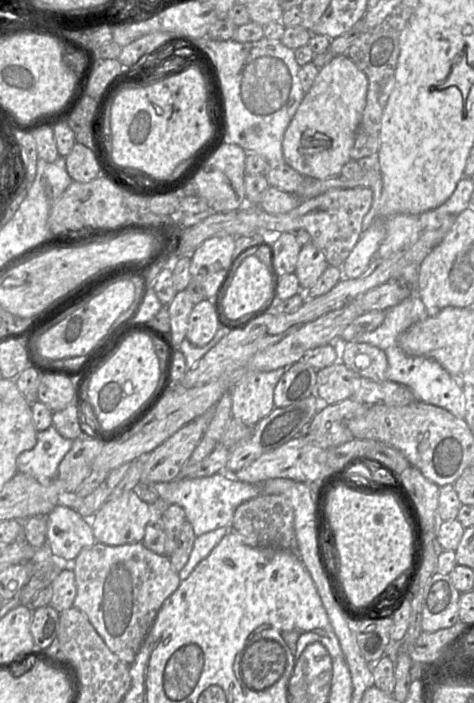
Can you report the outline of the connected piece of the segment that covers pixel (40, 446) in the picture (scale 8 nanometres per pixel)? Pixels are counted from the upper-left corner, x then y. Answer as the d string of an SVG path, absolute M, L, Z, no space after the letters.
M54 425L38 431L36 445L17 457L17 471L34 477L41 484L48 484L56 477L58 466L72 444L73 440L61 436Z

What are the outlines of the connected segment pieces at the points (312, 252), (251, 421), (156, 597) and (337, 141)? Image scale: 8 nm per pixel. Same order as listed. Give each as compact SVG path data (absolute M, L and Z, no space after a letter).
M312 241L302 246L294 272L299 279L301 291L306 293L328 266L324 253Z
M290 366L268 372L246 373L230 390L232 417L246 425L256 425L274 407L274 389Z
M95 542L71 563L77 594L73 606L86 614L109 649L131 665L164 601L181 580L169 556L158 555L142 542L109 546Z
M346 53L336 55L320 68L284 133L282 151L285 162L305 177L339 176L344 164L351 159L367 89L367 76Z

